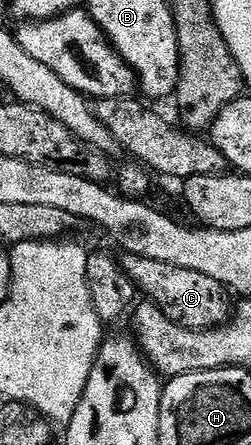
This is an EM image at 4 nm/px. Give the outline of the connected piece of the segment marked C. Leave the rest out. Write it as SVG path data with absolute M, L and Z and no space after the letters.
M130 253L122 254L119 259L119 264L124 273L127 275L129 281L132 282L132 284L138 290L140 290L140 292L142 289L142 291L145 292L147 296L149 296L146 298L148 298L148 300L152 302L152 304L159 306L159 308L161 308L161 310L163 311L163 315L167 315L167 319L171 319L177 325L182 325L184 329L214 329L216 325L226 324L231 316L231 305L229 309L229 301L227 298L225 298L225 296L227 296L227 290L225 286L218 283L218 281L216 281L215 279L211 279L210 276L203 275L202 272L191 271L190 268L175 267L174 264L162 263L155 259L145 259L143 256L131 255Z

